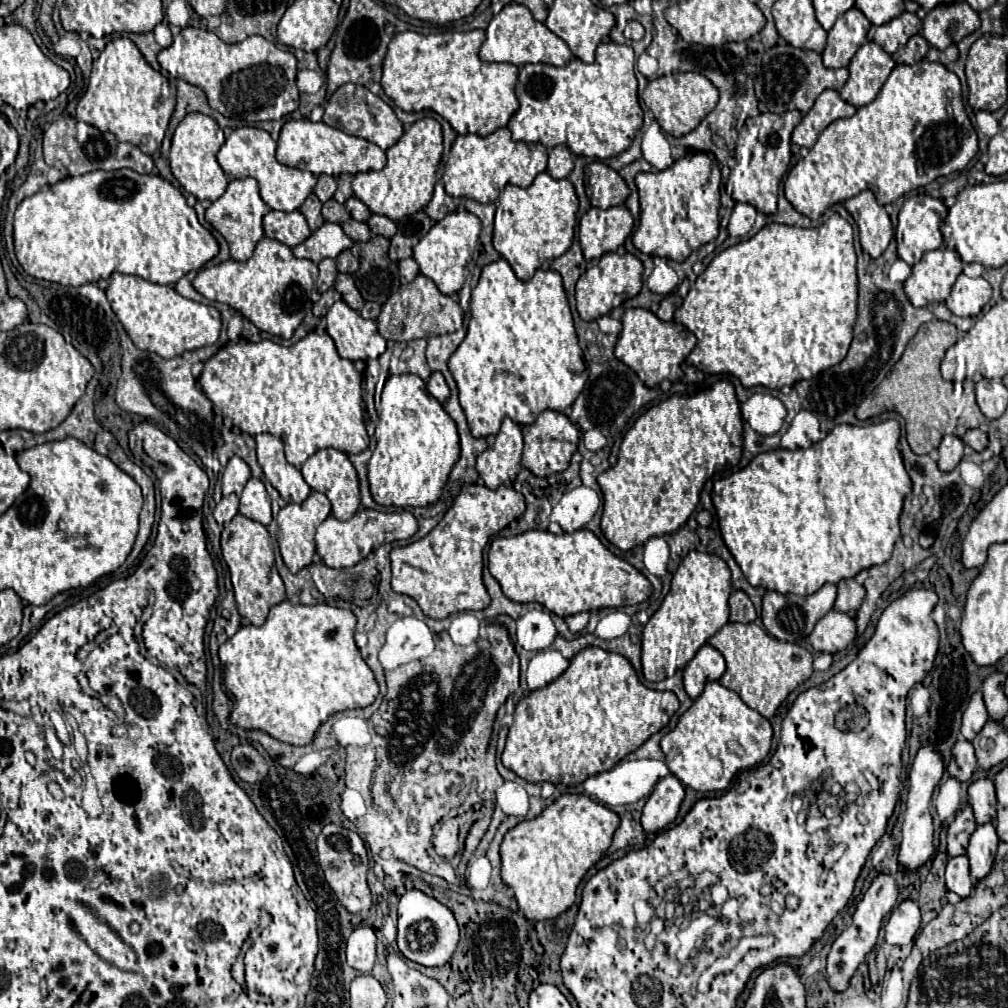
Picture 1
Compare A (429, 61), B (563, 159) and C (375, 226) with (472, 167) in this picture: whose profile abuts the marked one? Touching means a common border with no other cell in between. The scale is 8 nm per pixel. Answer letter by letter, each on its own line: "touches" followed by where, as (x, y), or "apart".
A: touches (482, 136)
B: touches (546, 160)
C: apart

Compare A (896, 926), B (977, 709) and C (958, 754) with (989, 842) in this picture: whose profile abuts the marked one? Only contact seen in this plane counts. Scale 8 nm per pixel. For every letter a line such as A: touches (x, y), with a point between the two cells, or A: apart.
A: apart
B: apart
C: apart

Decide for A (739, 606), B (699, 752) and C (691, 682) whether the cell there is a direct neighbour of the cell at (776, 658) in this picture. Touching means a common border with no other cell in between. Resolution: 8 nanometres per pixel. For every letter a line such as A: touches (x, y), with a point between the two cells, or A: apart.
A: touches (742, 622)
B: touches (743, 700)
C: touches (723, 658)

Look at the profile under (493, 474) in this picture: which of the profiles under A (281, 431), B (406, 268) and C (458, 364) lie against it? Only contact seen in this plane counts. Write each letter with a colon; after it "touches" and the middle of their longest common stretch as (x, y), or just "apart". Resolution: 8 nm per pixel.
A: apart
B: apart
C: touches (511, 420)

